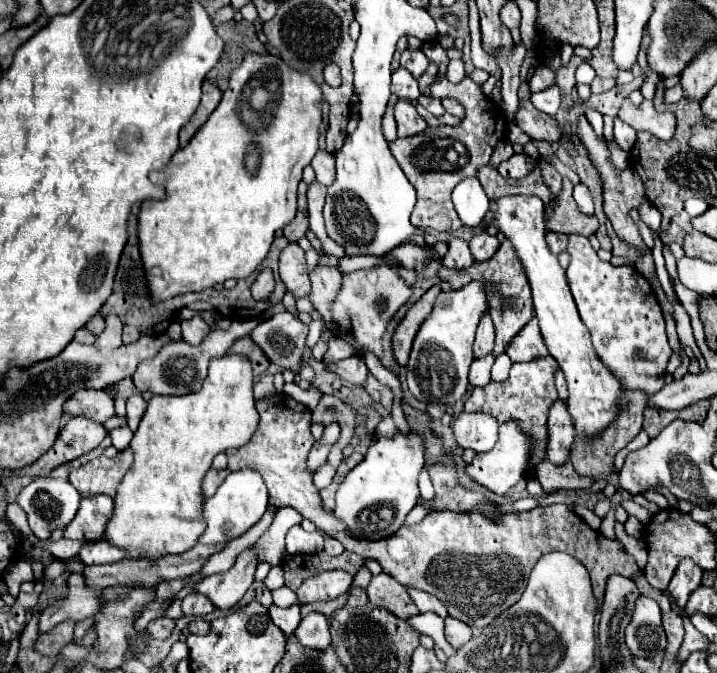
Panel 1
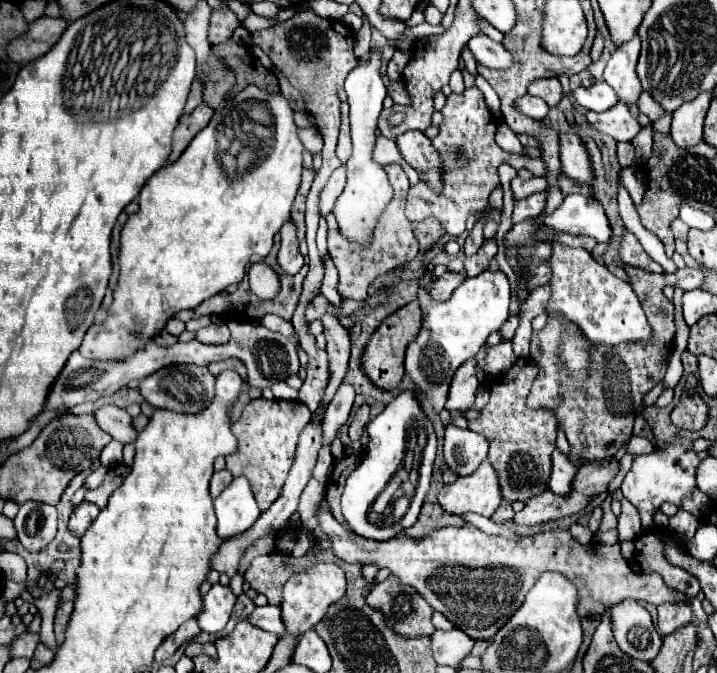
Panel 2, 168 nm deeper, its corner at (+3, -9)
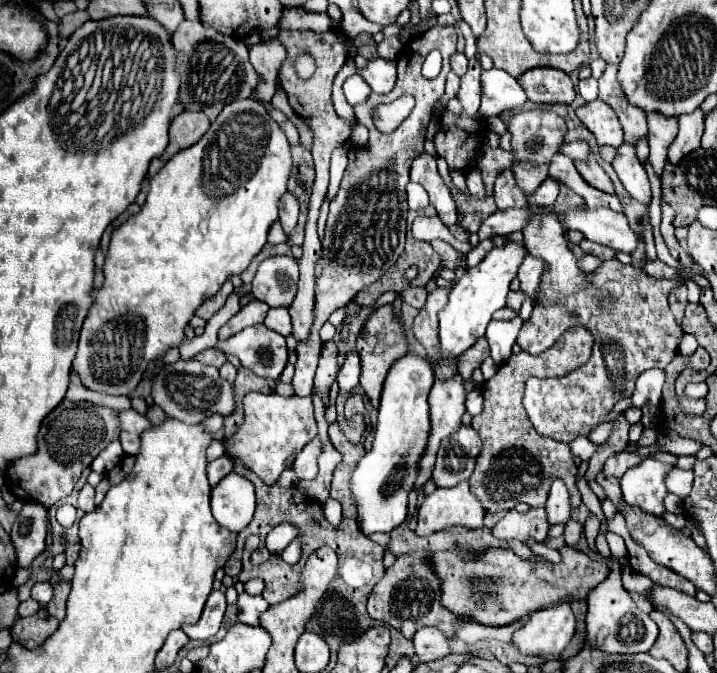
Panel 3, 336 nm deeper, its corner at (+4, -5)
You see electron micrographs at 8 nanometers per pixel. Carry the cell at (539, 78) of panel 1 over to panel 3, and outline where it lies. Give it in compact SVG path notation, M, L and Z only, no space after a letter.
M533 68L519 78L527 98L535 104L571 104L575 88L571 78L557 68Z

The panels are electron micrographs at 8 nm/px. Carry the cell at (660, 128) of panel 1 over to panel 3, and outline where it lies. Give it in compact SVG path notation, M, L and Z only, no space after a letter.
M601 100L587 102L577 110L577 116L595 134L599 146L609 144L609 146L619 148L623 144L621 122L609 104Z

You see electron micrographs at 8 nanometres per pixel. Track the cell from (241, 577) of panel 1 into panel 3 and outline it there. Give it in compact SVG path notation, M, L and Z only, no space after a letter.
M213 590L205 602L205 610L203 610L199 622L183 626L183 630L193 640L207 640L207 638L215 636L221 626L223 614L225 614L225 606L227 606L227 600L225 600L223 590Z

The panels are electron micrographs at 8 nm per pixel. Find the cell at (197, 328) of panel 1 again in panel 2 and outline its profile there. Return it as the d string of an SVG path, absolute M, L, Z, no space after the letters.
M210 324L208 328L200 328L196 332L196 340L204 344L224 344L230 340L230 330L226 324Z

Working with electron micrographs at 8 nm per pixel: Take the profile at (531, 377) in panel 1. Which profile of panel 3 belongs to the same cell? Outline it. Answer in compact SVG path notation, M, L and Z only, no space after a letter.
M575 326L551 350L539 356L531 356L527 352L513 354L509 360L505 360L499 366L497 374L483 384L483 400L485 400L483 412L475 416L471 424L483 440L483 448L477 456L475 472L469 478L469 482L471 482L471 492L481 500L487 512L503 512L503 510L507 512L515 508L515 504L519 502L525 502L533 508L545 506L549 486L557 476L563 478L565 484L569 486L573 508L581 504L581 494L577 492L577 486L575 486L577 466L573 462L569 446L537 434L527 418L527 412L521 400L523 400L523 386L527 378L565 376L573 368L589 360L591 346L593 346L591 334L585 328Z

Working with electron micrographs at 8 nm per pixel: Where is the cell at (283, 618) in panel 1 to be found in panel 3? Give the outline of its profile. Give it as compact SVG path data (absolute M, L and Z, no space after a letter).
M241 594L237 606L239 606L239 622L249 626L259 626L259 616L269 608L263 596L249 596L249 594Z

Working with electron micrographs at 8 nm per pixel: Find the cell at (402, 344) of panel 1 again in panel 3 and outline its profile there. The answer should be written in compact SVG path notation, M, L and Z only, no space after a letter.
M391 304L377 308L367 318L361 334L357 336L355 348L361 354L361 386L363 386L365 394L371 398L371 404L377 408L381 392L383 392L383 382L385 382L385 378L389 374L389 368L395 364L395 360L403 358L409 352L405 324L395 316Z

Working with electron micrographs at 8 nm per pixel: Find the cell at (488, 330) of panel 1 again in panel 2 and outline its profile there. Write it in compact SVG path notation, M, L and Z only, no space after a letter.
M476 360L464 362L450 380L450 392L444 408L450 412L452 410L466 412L474 404L478 386L480 386L480 380L476 378Z

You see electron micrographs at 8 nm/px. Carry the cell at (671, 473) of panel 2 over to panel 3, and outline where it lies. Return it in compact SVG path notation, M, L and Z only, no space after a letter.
M647 458L637 466L629 468L629 472L621 478L623 498L629 506L641 508L647 514L661 516L666 510L663 507L663 498L667 494L665 476L673 470L673 464L659 462Z

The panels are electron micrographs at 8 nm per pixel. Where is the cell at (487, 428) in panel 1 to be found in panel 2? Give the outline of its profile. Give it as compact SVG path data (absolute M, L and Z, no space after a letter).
M452 424L444 434L444 462L458 476L472 474L488 456L488 442L482 434L460 430Z

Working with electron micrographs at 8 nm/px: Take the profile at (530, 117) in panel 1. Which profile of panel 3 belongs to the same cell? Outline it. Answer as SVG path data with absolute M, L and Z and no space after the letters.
M589 152L587 160L577 160L575 166L577 166L577 172L587 180L587 184L595 186L597 190L613 194L613 184L609 180L609 176L603 172L603 168L597 164L593 152Z

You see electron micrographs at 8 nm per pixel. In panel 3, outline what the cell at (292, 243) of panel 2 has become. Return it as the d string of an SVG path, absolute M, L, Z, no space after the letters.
M287 192L279 202L279 222L281 222L287 238L291 238L293 228L297 226L297 216L299 216L299 204L297 204L295 196Z

